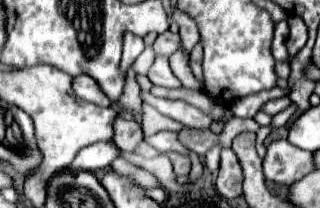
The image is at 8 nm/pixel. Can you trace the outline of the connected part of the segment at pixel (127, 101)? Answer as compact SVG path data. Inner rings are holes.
M128 69L128 75L126 75L128 79L126 79L126 85L124 85L124 93L120 95L120 99L118 101L114 101L118 107L124 107L124 109L130 109L132 113L142 113L140 109L140 103L142 103L142 99L140 99L140 87L138 87L138 83L136 83L136 73L132 71L132 69Z

